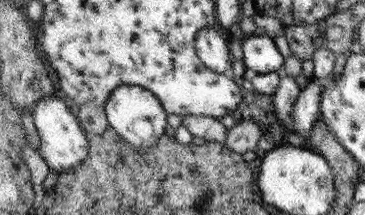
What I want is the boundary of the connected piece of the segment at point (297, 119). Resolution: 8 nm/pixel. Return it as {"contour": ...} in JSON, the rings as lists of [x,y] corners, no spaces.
{"contour":[[[315,78],[309,79],[309,84],[300,89],[296,98],[292,115],[295,132],[309,134],[320,114],[321,84]]]}

